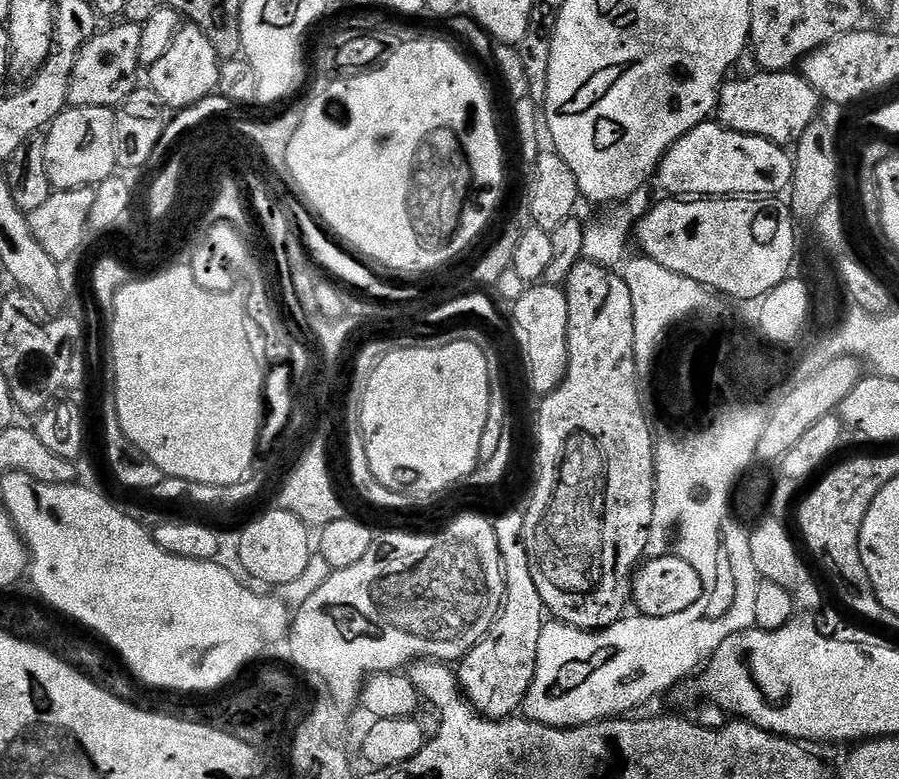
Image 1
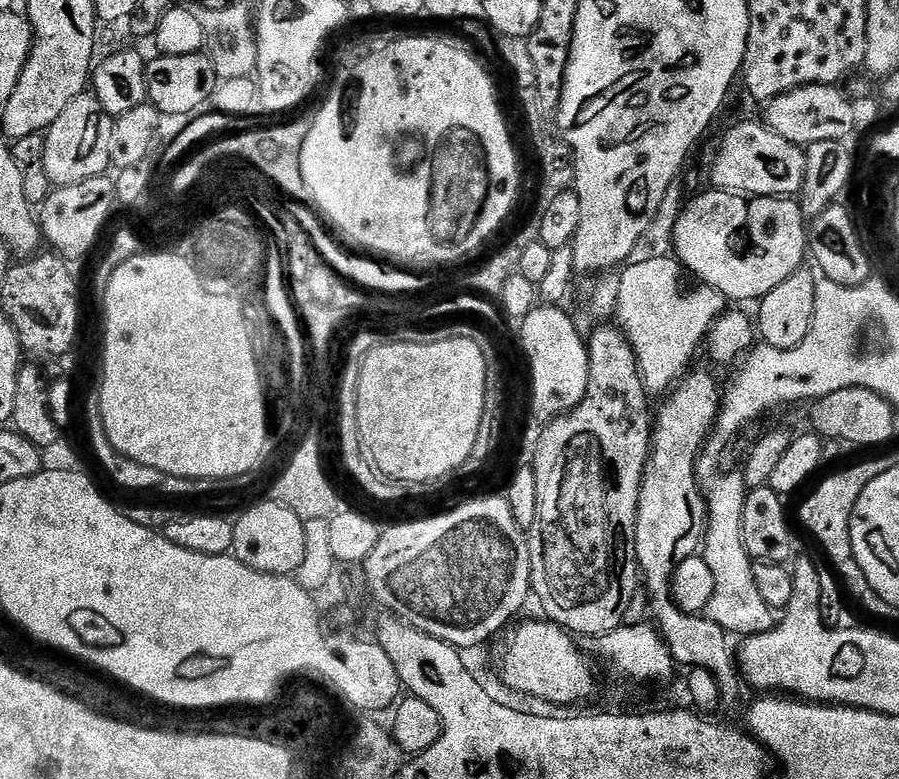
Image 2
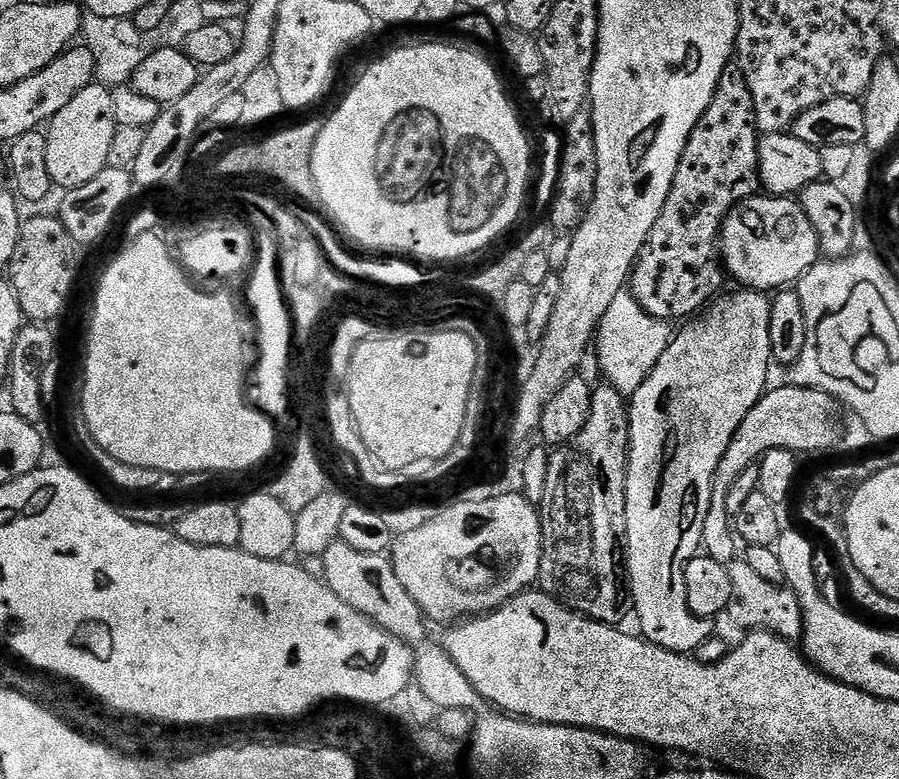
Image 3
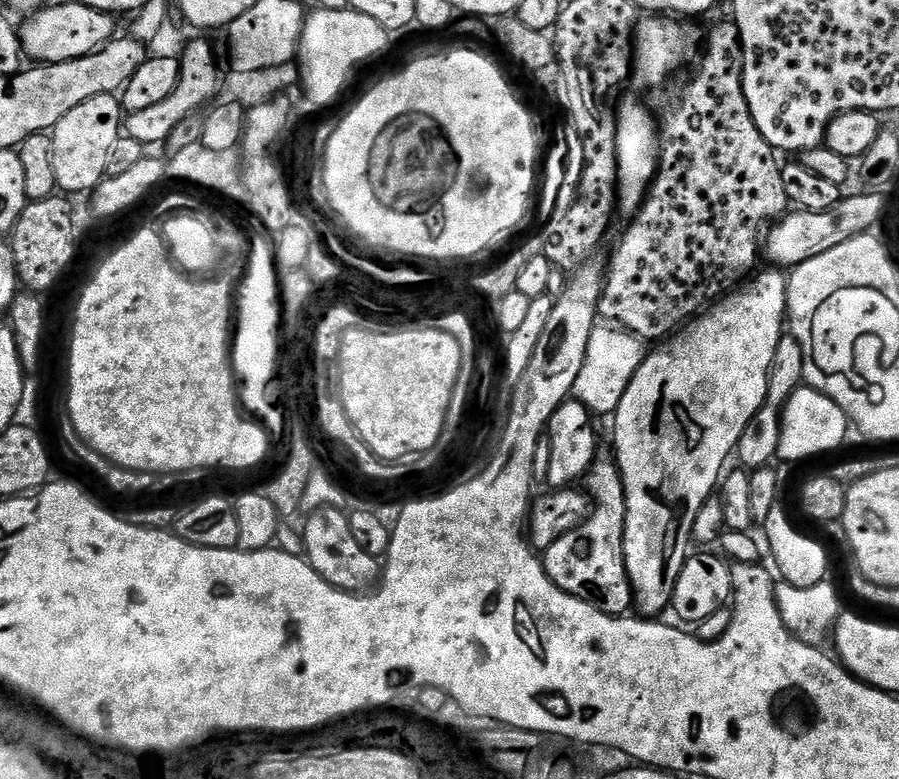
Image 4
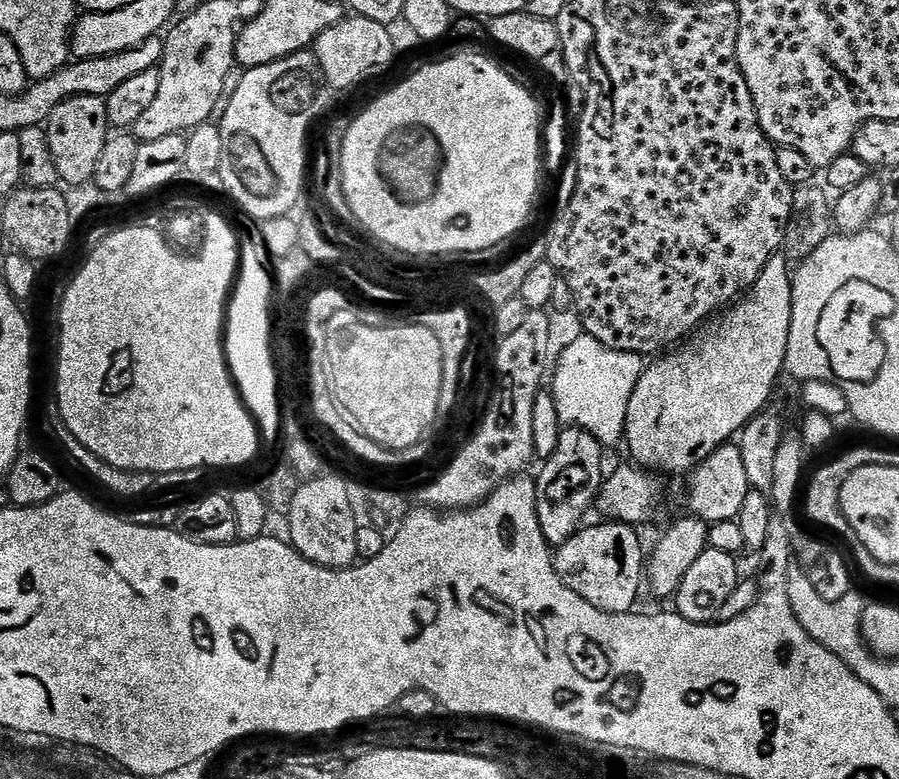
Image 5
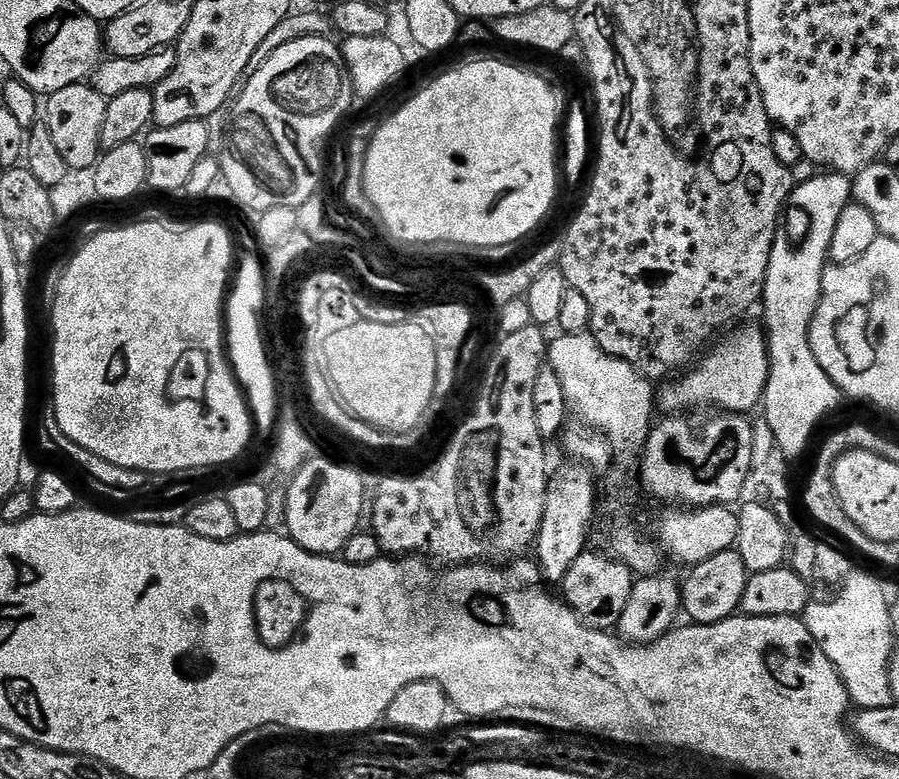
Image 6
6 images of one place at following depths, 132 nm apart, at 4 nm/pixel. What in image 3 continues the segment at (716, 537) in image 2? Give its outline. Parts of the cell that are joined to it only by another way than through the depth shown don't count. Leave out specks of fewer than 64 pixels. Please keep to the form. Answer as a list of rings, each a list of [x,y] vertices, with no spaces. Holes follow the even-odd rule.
[[[742,558],[727,565],[732,579],[732,593],[728,603],[727,619],[730,618],[743,630],[763,630],[789,642],[796,642],[804,635],[804,611],[791,587],[766,582]]]

